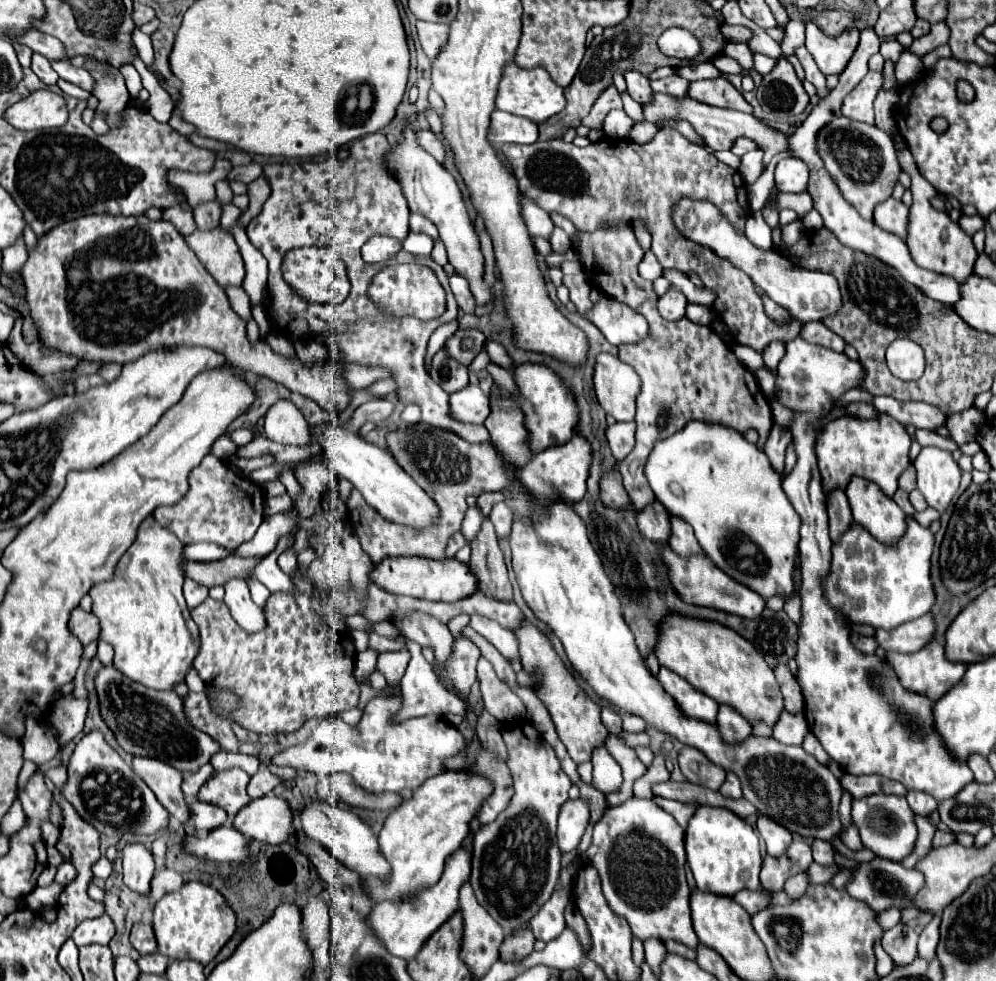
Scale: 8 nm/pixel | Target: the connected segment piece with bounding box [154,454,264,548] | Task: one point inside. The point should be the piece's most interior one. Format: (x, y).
(207, 513)

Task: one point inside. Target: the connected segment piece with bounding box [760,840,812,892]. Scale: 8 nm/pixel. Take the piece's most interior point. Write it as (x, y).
(775, 871)

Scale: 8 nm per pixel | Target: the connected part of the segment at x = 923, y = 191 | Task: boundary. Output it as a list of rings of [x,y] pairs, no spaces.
[[[908,148],[898,150],[898,162],[902,170],[910,176],[912,186],[910,190],[913,196],[912,206],[910,206],[910,226],[908,226],[908,238],[906,244],[910,248],[912,258],[916,260],[918,266],[926,270],[934,270],[946,276],[952,276],[956,282],[966,282],[968,276],[972,274],[974,262],[978,258],[978,252],[972,244],[972,238],[956,224],[950,220],[946,211],[939,211],[932,207],[930,203],[931,193],[937,193],[936,189],[918,172],[918,166],[910,154]]]

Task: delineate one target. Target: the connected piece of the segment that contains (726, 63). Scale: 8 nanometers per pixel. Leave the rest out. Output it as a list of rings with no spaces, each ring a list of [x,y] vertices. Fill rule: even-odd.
[[[720,54],[720,58],[716,58],[714,64],[718,66],[718,70],[722,74],[740,74],[742,72],[742,66],[734,58],[728,58],[728,56],[722,56],[722,54]]]

